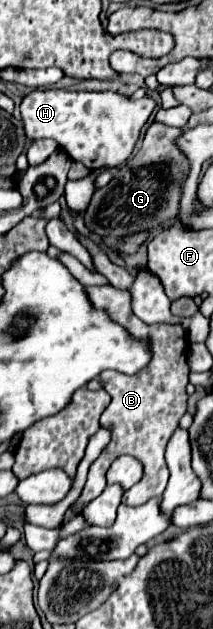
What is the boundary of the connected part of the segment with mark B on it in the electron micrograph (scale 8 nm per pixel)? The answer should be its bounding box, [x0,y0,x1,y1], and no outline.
[71,285,189,515]

